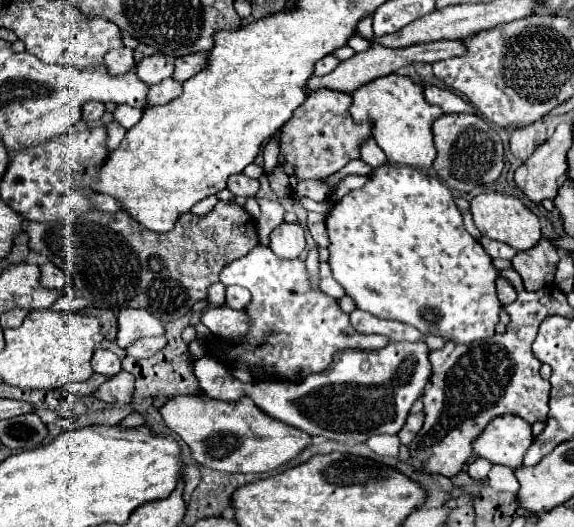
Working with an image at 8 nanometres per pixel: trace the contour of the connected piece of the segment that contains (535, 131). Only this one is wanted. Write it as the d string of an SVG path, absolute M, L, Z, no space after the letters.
M538 120L510 134L510 150L518 160L526 162L544 140L546 140L546 126L542 120Z

